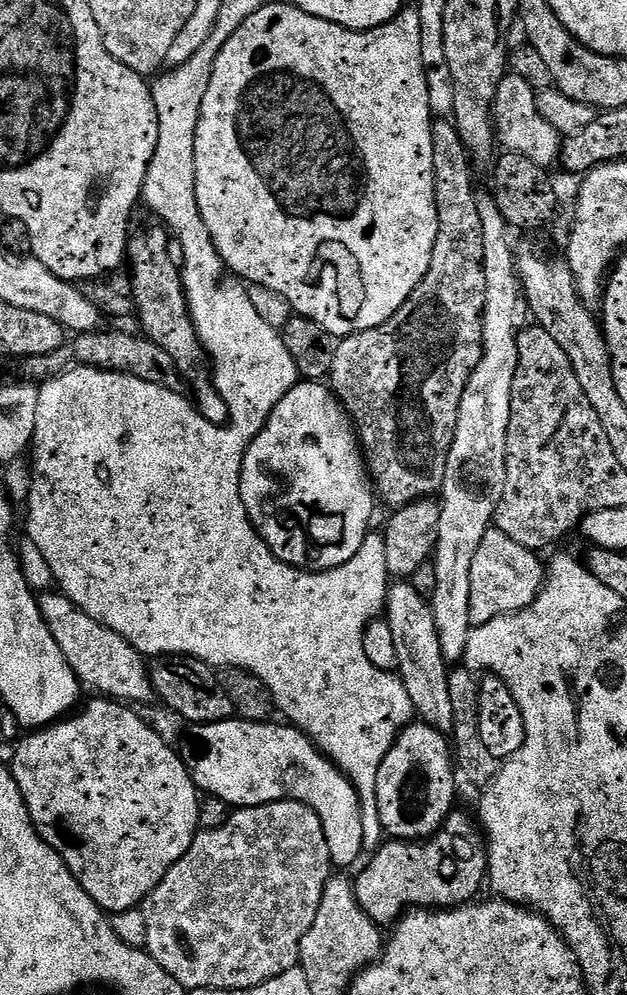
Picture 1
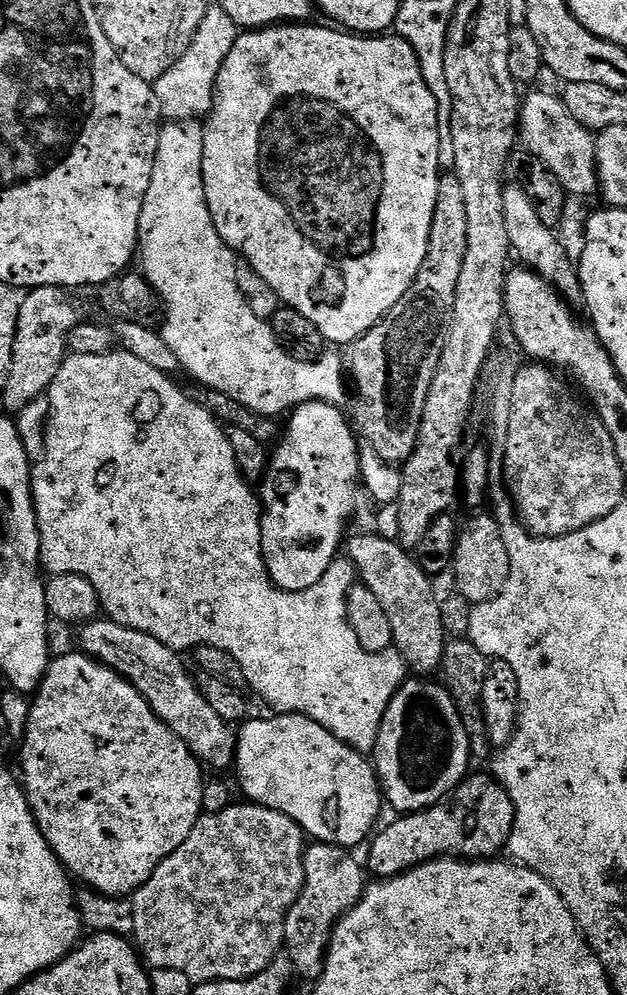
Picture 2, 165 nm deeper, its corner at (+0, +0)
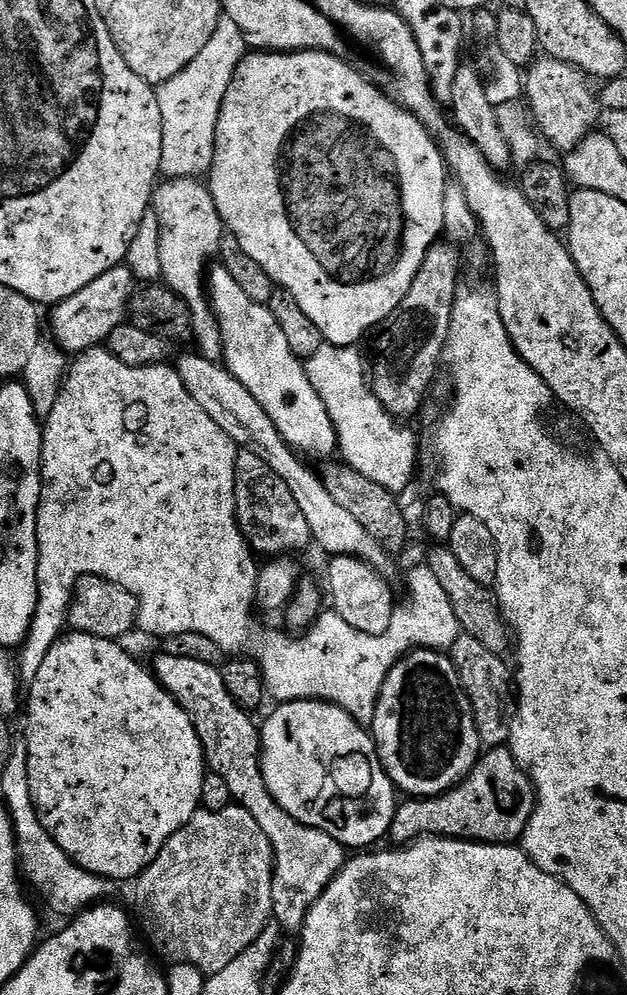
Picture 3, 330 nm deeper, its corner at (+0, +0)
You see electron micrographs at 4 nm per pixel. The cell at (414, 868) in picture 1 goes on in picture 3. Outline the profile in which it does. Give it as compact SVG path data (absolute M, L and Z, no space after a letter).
M501 746L499 748L488 748L487 751L483 753L477 759L477 762L471 770L469 770L467 776L460 781L459 784L455 784L454 787L446 789L445 792L439 792L437 796L417 796L415 798L408 798L404 801L397 803L396 813L392 819L392 825L388 831L388 836L390 837L391 843L396 846L403 846L412 843L414 840L419 840L422 836L449 836L455 840L476 840L479 844L511 844L515 845L517 841L521 839L528 825L528 819L532 817L532 811L536 809L536 789L532 787L531 780L528 779L528 775L521 770L518 766L518 762L514 757L512 757L511 751L507 747Z

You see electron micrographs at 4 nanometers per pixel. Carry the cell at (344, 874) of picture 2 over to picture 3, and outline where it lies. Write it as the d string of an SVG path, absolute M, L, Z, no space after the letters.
M163 651L157 656L157 660L150 664L151 671L157 682L179 702L182 710L186 710L186 714L194 722L194 730L198 734L200 745L204 747L205 765L212 774L226 782L233 801L239 807L245 808L254 818L254 822L258 822L258 826L262 826L262 834L266 834L270 842L272 847L272 914L275 923L279 924L285 933L299 933L304 926L306 914L344 864L346 859L344 845L330 838L330 834L322 830L314 830L298 822L290 814L286 814L286 810L282 810L278 802L274 802L260 769L260 728L248 717L251 715L240 708L238 702L234 702L234 698L230 698L226 690L223 671L214 664L194 662L194 658L174 658L174 654L166 654Z

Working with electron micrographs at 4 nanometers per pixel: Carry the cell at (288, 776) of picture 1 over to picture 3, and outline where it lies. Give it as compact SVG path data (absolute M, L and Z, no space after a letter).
M290 700L276 706L276 709L269 714L268 721L262 724L260 728L260 769L262 770L262 778L274 798L274 802L278 802L278 806L282 806L282 810L286 810L286 814L290 814L295 820L310 826L314 830L322 830L326 834L330 834L330 838L334 838L337 842L343 844L345 849L368 850L379 845L376 843L388 836L392 819L396 813L398 789L380 765L380 756L376 753L376 742L372 738L371 731L361 721L355 720L350 714L346 714L346 710L342 710L338 705L327 704L324 700Z

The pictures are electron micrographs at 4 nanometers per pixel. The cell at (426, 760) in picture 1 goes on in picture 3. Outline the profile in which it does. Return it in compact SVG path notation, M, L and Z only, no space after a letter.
M415 649L409 652L407 656L402 656L400 661L386 674L384 685L382 686L380 697L374 710L374 718L370 722L370 731L373 740L376 742L376 753L380 756L380 765L384 768L385 774L391 778L392 783L396 785L401 793L408 792L404 794L412 798L417 796L437 796L439 792L445 792L446 789L459 784L467 776L469 770L475 766L482 752L480 735L472 717L472 707L468 701L468 696L464 693L464 688L460 684L456 668L452 665L451 655L445 654L440 650Z

